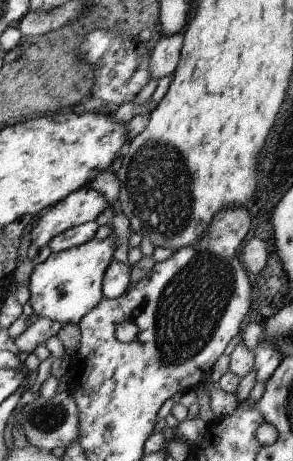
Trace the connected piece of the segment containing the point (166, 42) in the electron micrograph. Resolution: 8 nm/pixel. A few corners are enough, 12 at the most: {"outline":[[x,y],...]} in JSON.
{"outline":[[184,27],[162,35],[152,52],[151,79],[174,72],[184,43]]}

